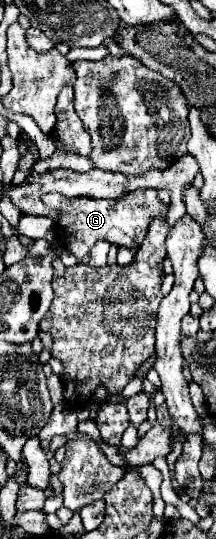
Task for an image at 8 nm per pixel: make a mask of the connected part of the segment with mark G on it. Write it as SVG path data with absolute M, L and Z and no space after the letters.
M144 189L138 193L128 193L128 197L122 197L118 201L108 199L88 199L88 197L70 198L72 207L70 213L62 213L58 221L60 229L60 241L68 251L72 251L80 263L88 261L88 251L96 241L108 241L118 247L140 247L144 241L152 217L164 217L166 205L158 199L154 189Z

